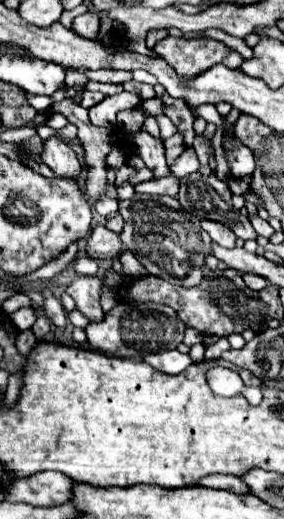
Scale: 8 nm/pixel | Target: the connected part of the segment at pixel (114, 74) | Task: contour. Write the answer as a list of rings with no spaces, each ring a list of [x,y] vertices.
[[[98,69],[98,71],[86,71],[86,77],[94,81],[102,81],[102,83],[126,83],[132,79],[132,73],[114,71],[114,69]]]

